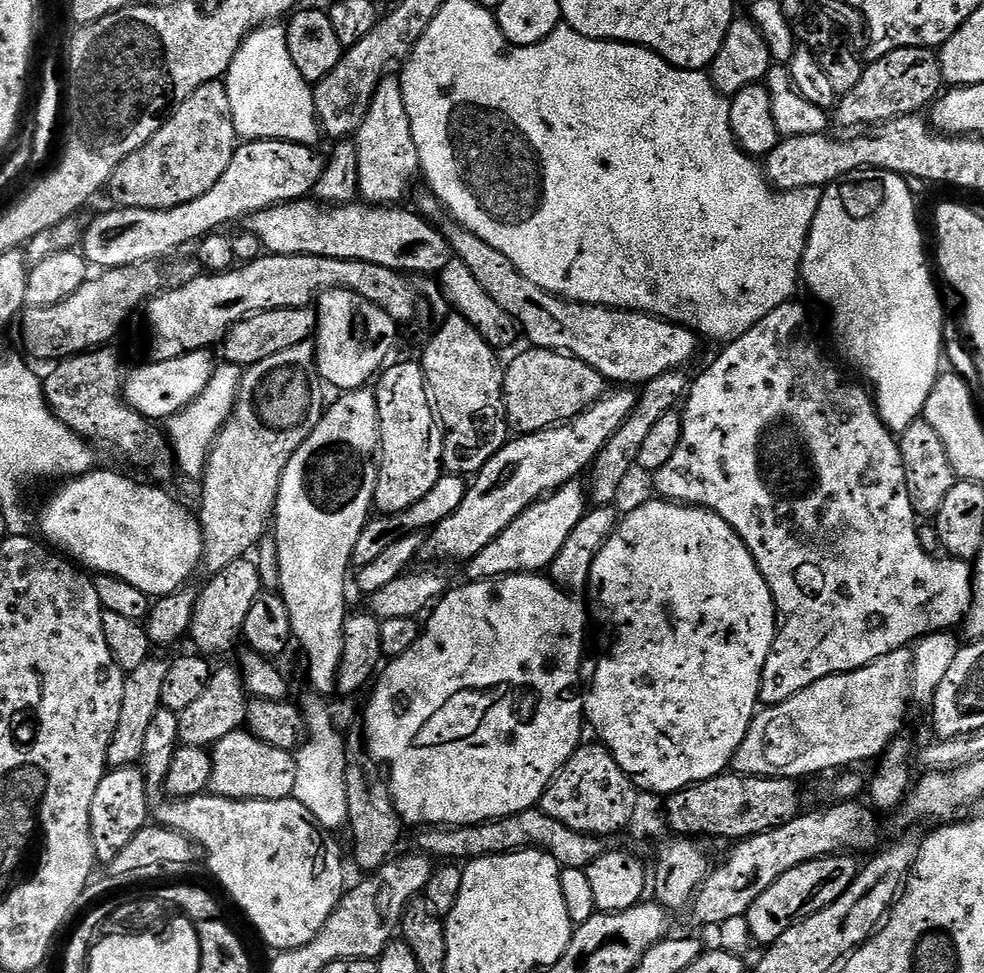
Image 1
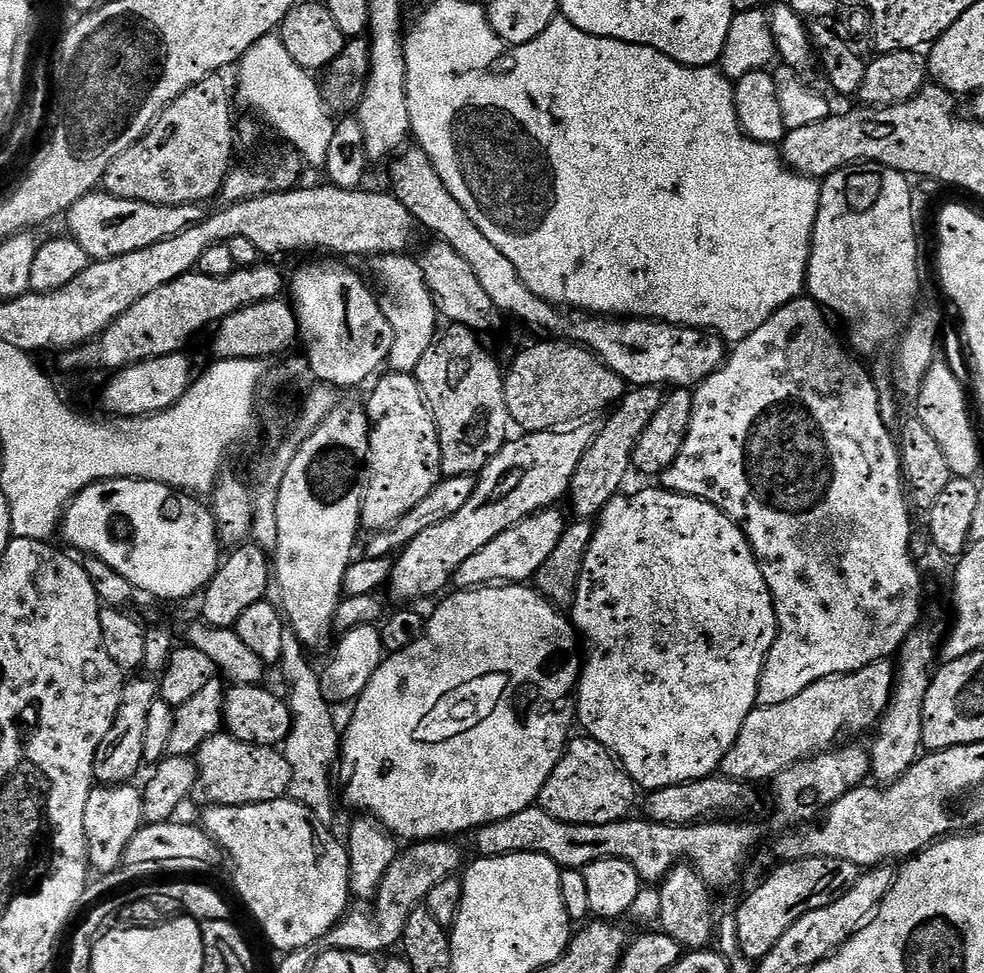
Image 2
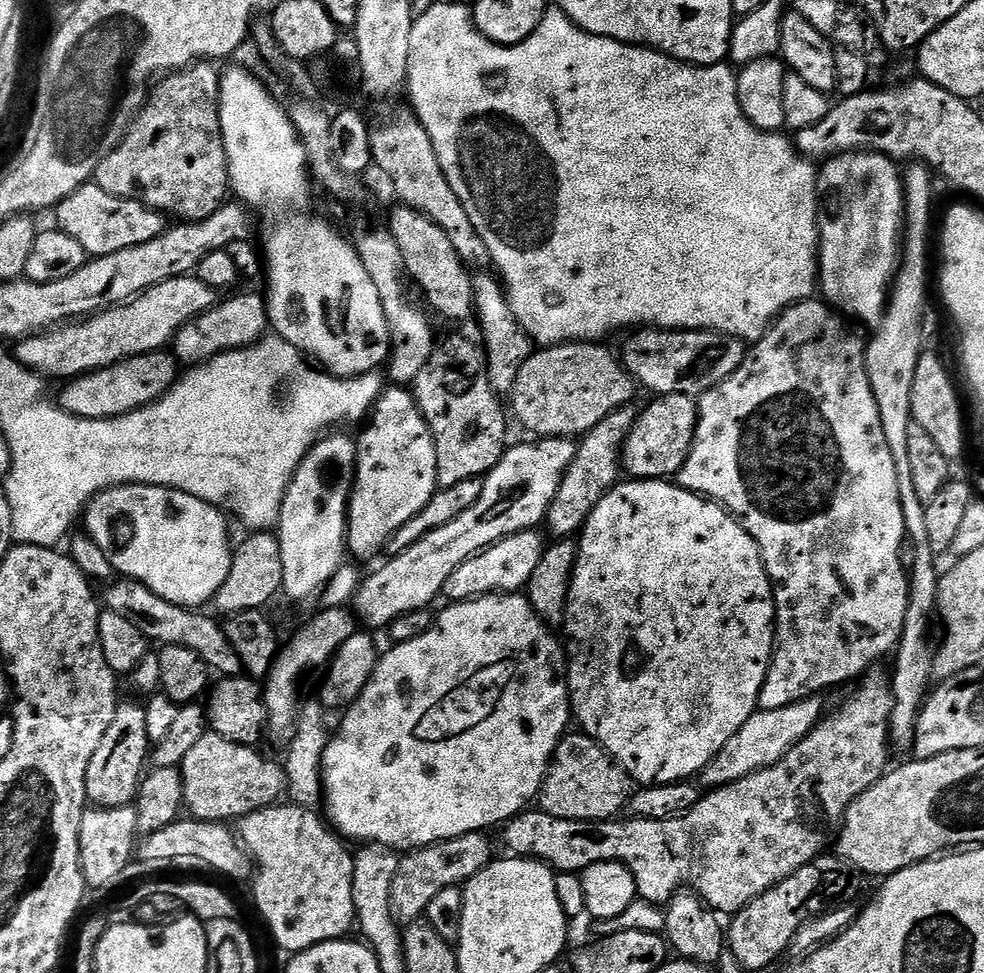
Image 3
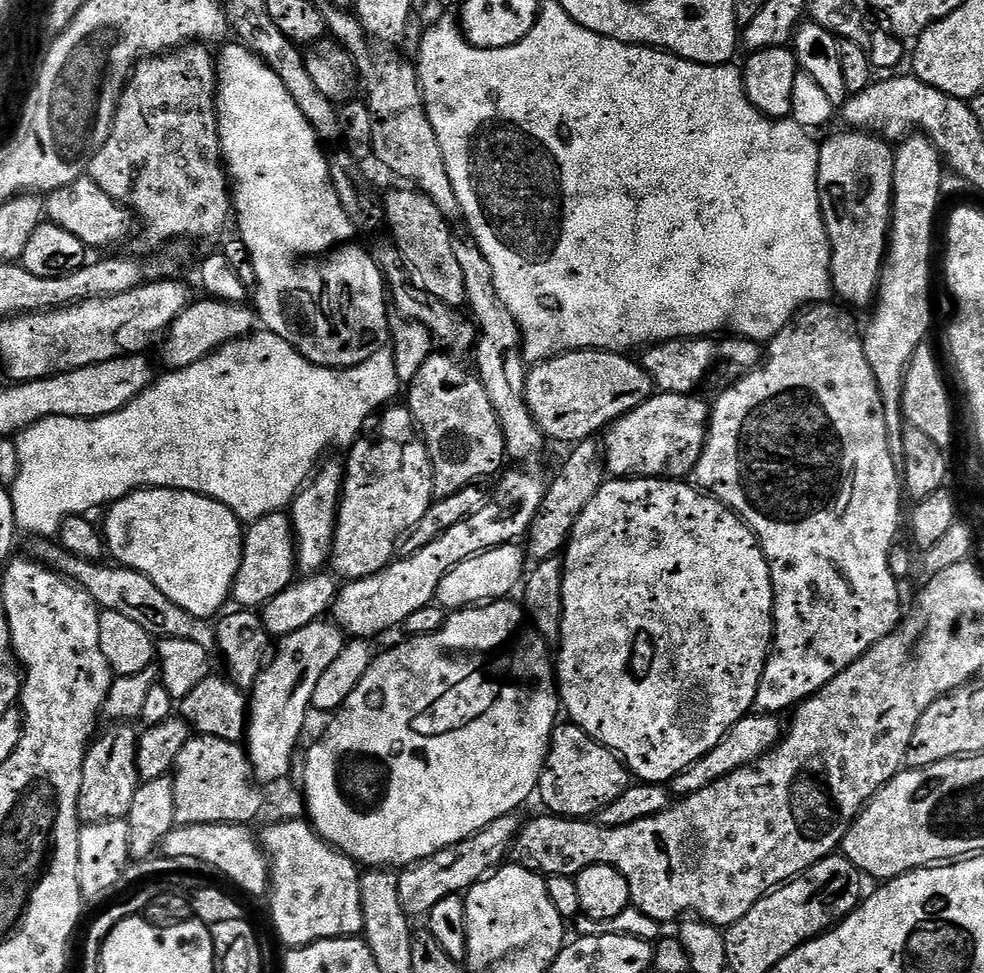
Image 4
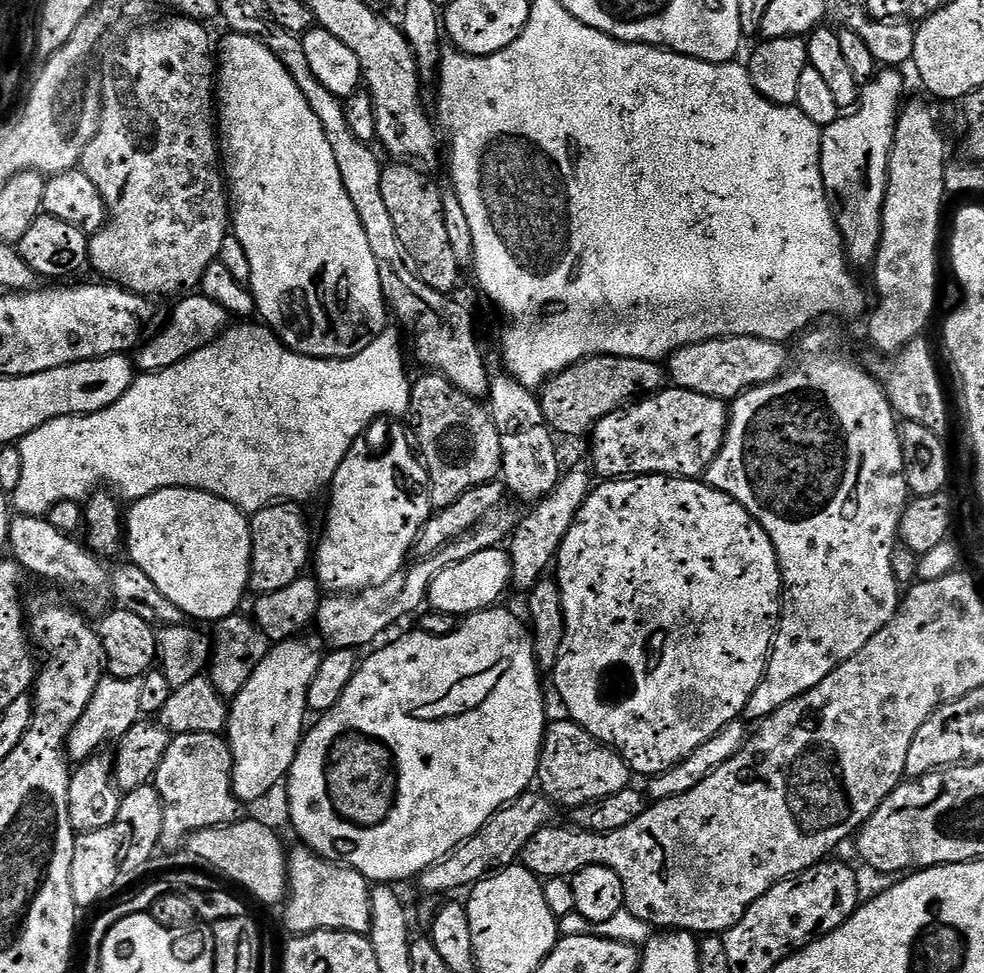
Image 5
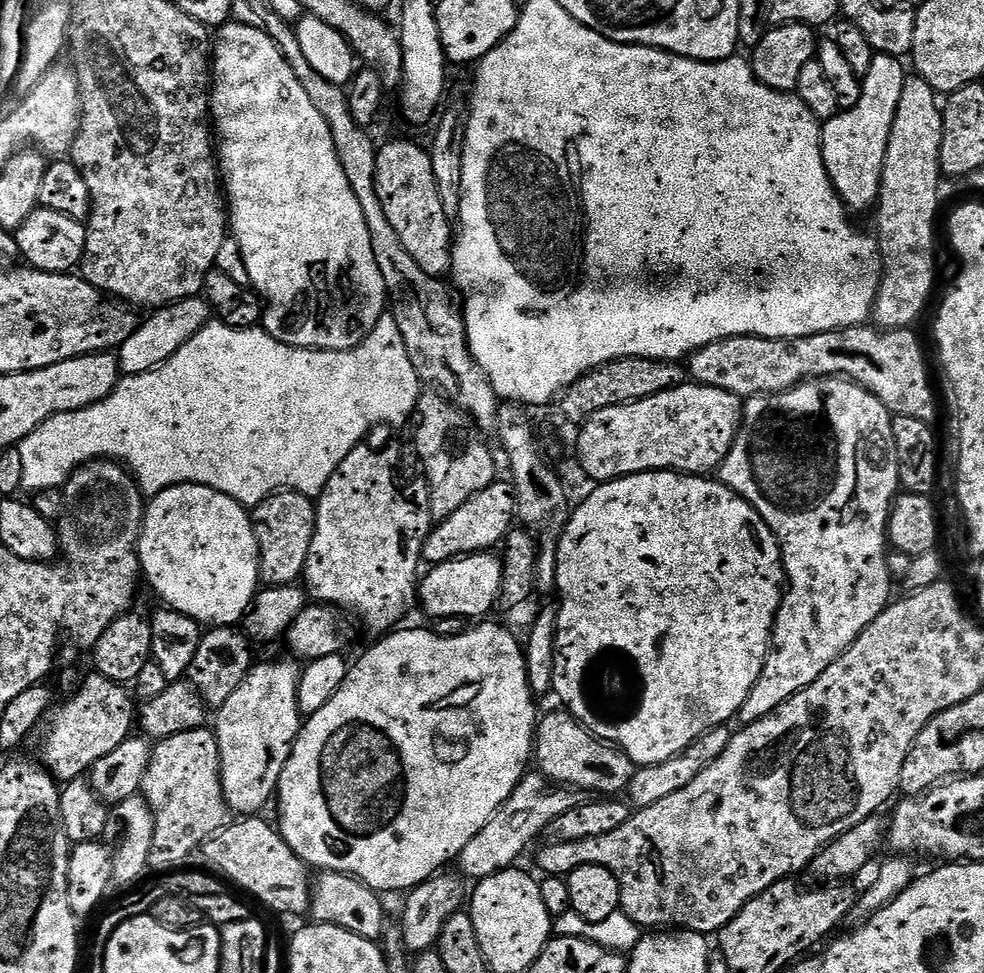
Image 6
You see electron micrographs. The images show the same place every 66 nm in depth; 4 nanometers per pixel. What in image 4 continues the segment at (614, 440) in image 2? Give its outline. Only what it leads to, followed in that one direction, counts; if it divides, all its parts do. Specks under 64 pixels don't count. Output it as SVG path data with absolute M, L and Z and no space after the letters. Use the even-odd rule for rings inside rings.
M599 439L581 440L578 444L571 445L568 457L564 460L564 465L560 468L560 473L556 476L556 481L549 483L544 489L544 501L540 507L540 513L534 518L534 522L526 533L526 556L529 561L539 562L550 558L551 556L560 556L563 553L568 539L572 537L574 526L578 522L578 518L582 514L582 510L586 510L586 506L590 506L590 501L594 498L594 494L598 494L598 490L604 485L606 479L606 469L604 467L604 449Z

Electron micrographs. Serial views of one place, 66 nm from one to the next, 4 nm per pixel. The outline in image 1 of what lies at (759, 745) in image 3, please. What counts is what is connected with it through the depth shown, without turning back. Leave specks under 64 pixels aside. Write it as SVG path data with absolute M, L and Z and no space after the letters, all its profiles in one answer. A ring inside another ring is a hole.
M947 631L921 636L915 641L913 648L899 648L889 656L878 658L867 668L827 676L806 686L806 690L794 694L786 702L761 707L752 717L746 730L746 738L742 738L742 746L738 746L734 754L731 771L738 776L791 774L801 778L800 776L816 776L819 772L844 770L849 766L856 766L859 760L875 761L882 756L888 744L901 735L900 727L904 724L908 703L912 699L931 701L932 695L936 693L938 682L942 680L946 670L950 670L950 662L954 662L956 657L958 641L952 635L951 631Z

